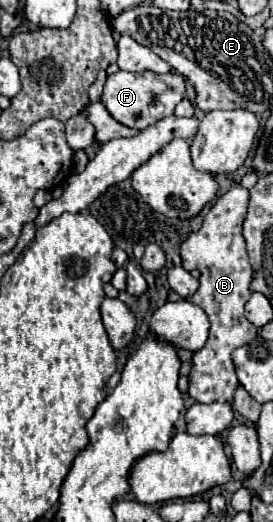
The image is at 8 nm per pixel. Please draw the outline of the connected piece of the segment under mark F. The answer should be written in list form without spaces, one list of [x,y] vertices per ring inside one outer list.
[[[115,72],[107,78],[103,94],[101,94],[101,102],[107,108],[107,112],[121,122],[127,128],[135,128],[135,130],[145,130],[147,126],[151,126],[153,122],[159,122],[161,118],[167,118],[169,114],[173,114],[175,106],[183,100],[185,96],[185,80],[175,74],[153,74],[153,72]]]

